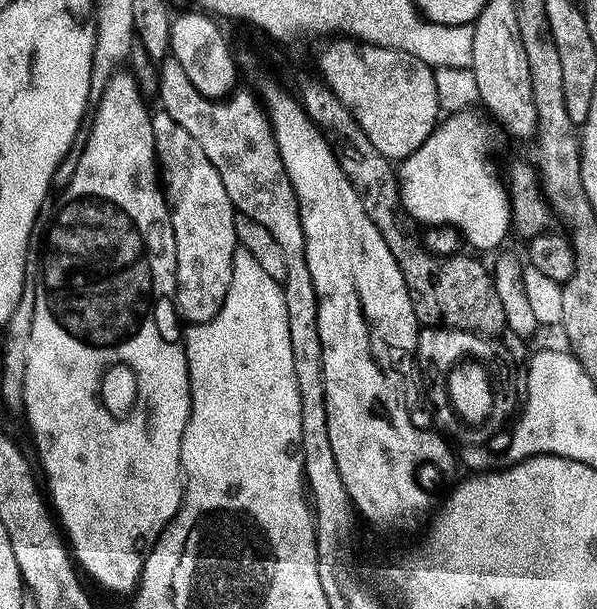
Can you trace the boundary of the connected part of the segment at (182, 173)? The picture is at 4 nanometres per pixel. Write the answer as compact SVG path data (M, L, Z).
M158 111L151 116L152 135L154 136L154 156L158 158L160 181L164 186L166 203L170 207L170 222L176 239L176 308L181 320L199 325L216 315L228 295L228 283L232 283L232 263L234 251L239 248L234 218L236 210L228 199L228 191L224 191L224 183L220 183L220 175L212 163L208 163L208 155L200 151L200 143L172 119L172 115Z

